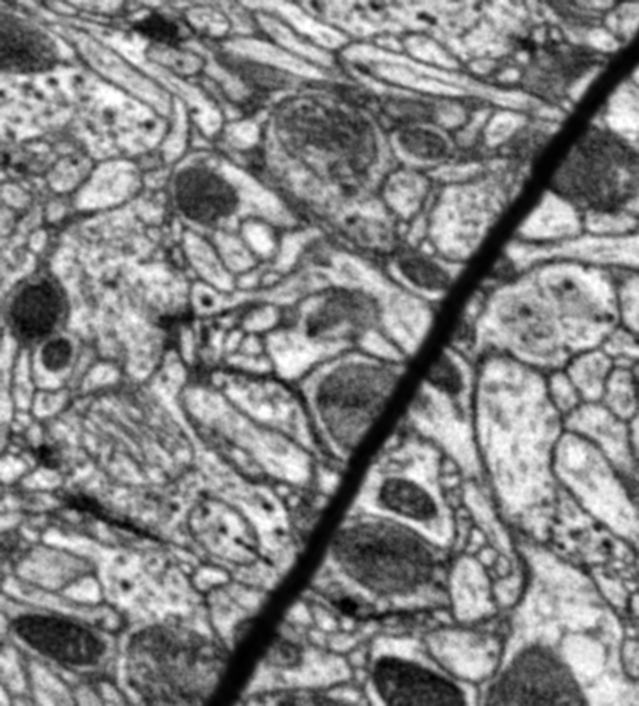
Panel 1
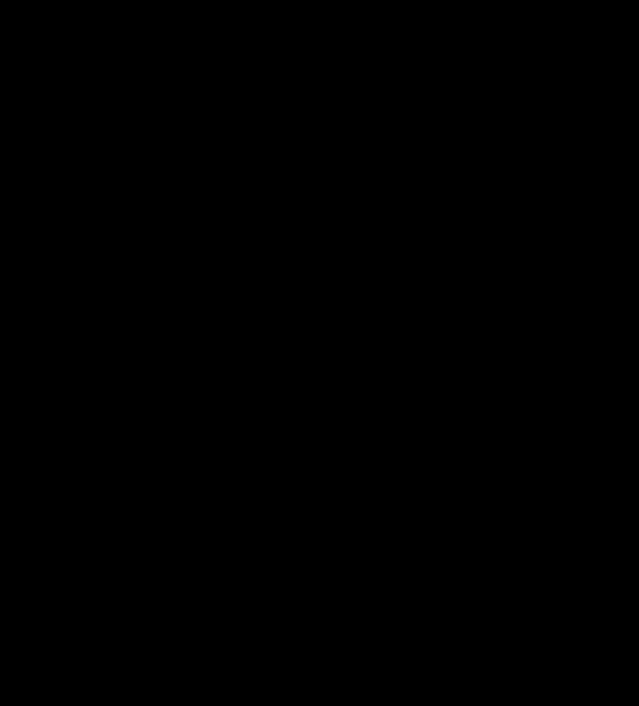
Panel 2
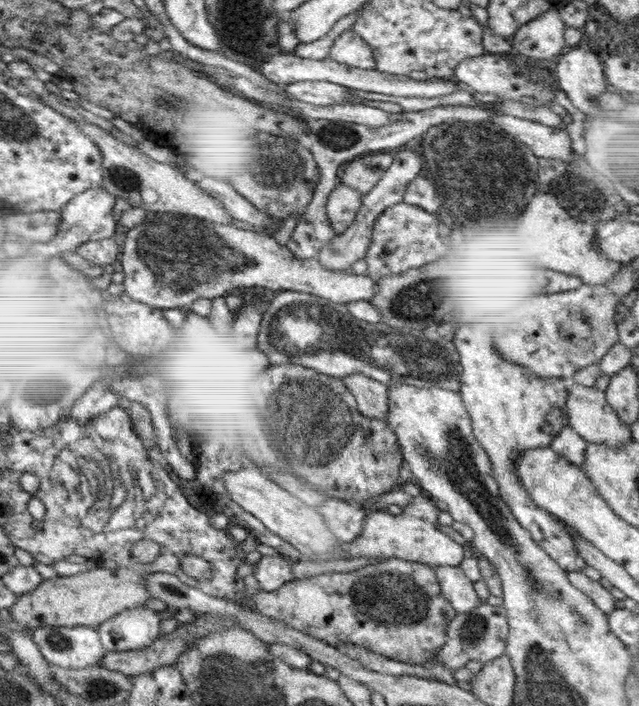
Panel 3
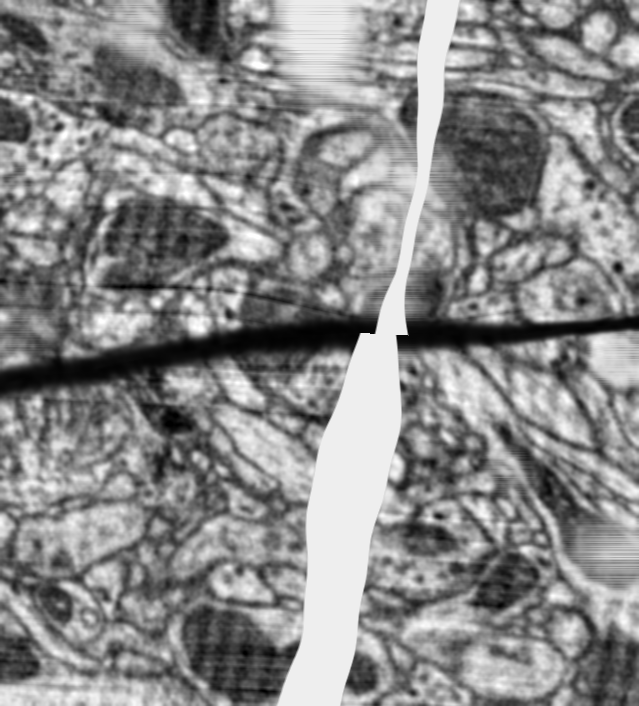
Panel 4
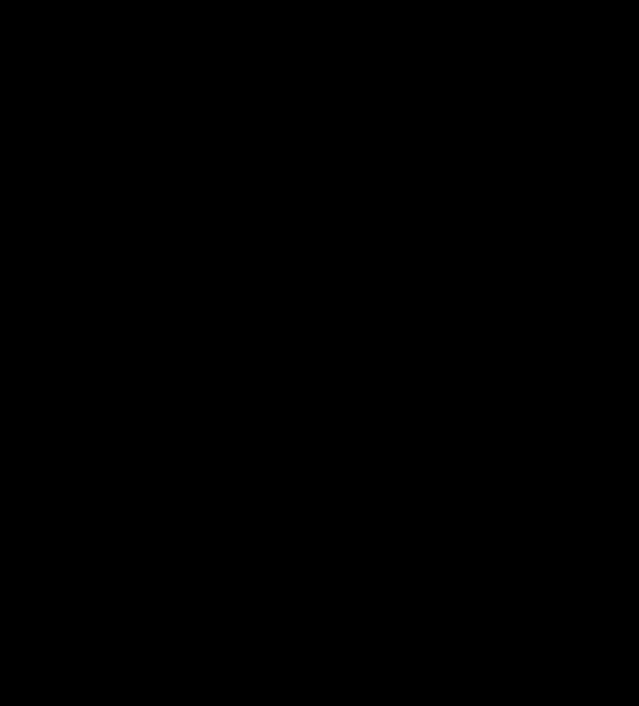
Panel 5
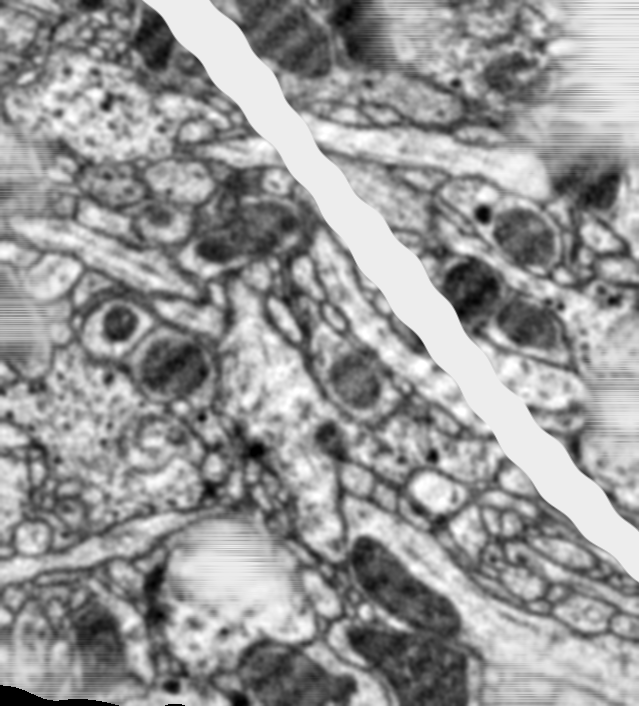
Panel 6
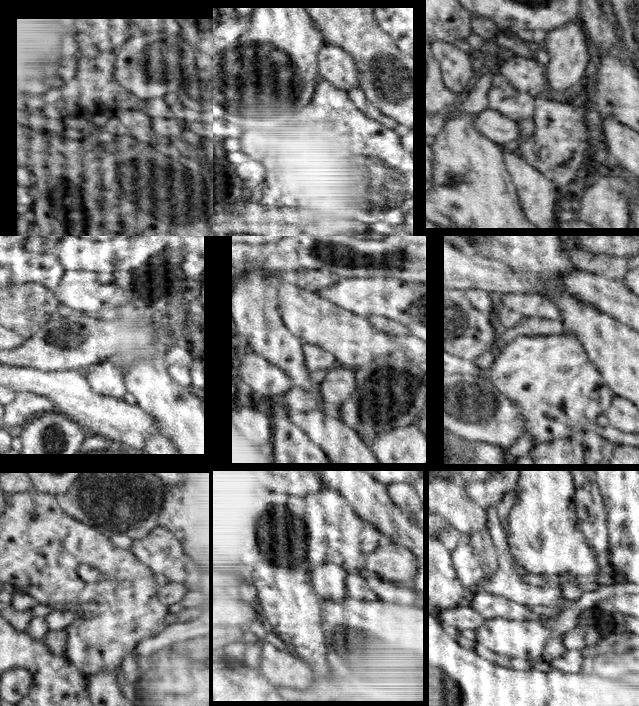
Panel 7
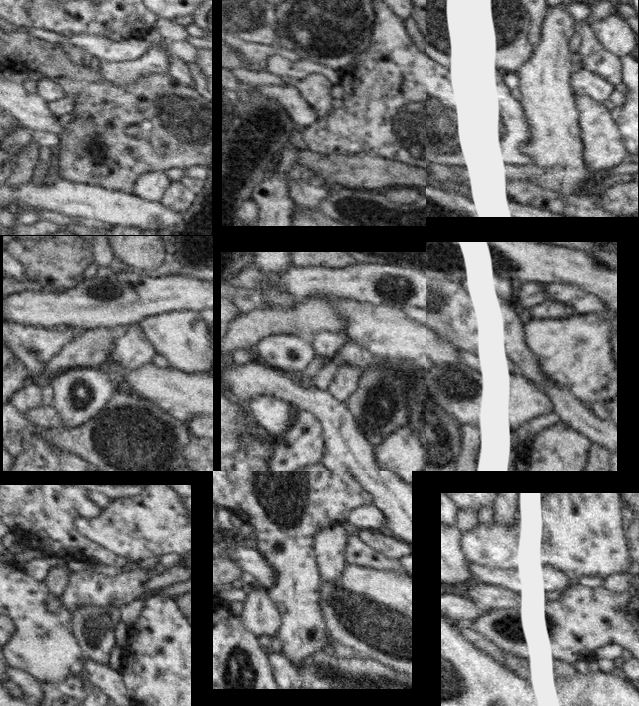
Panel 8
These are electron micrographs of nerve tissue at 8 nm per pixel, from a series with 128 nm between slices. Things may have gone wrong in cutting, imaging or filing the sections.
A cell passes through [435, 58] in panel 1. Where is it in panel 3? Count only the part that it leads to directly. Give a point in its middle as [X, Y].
[349, 49]

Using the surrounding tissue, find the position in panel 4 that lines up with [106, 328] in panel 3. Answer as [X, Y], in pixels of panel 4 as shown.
[68, 325]

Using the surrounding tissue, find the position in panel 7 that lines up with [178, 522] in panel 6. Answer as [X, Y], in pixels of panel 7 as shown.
[151, 644]

